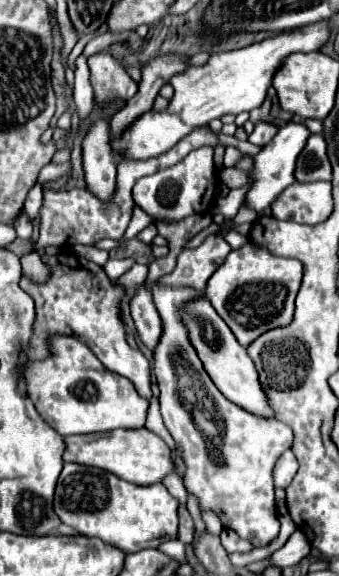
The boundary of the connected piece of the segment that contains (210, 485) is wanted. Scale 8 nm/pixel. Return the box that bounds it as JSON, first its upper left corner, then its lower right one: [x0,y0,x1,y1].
[152,284,292,546]

